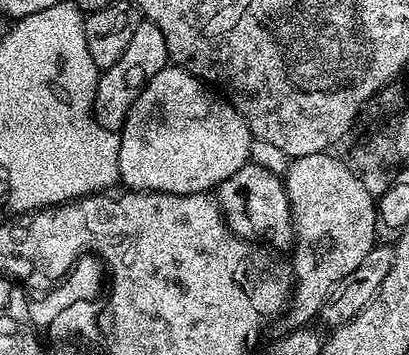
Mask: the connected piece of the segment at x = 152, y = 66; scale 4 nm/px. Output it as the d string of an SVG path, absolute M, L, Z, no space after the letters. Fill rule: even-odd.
M141 19L134 25L134 32L122 58L115 62L114 66L99 73L92 103L92 112L96 116L98 126L106 126L106 130L119 132L140 91L147 86L150 78L154 78L154 74L169 67L169 64L166 38L162 38L162 30L158 30L158 26L154 26L149 20Z

